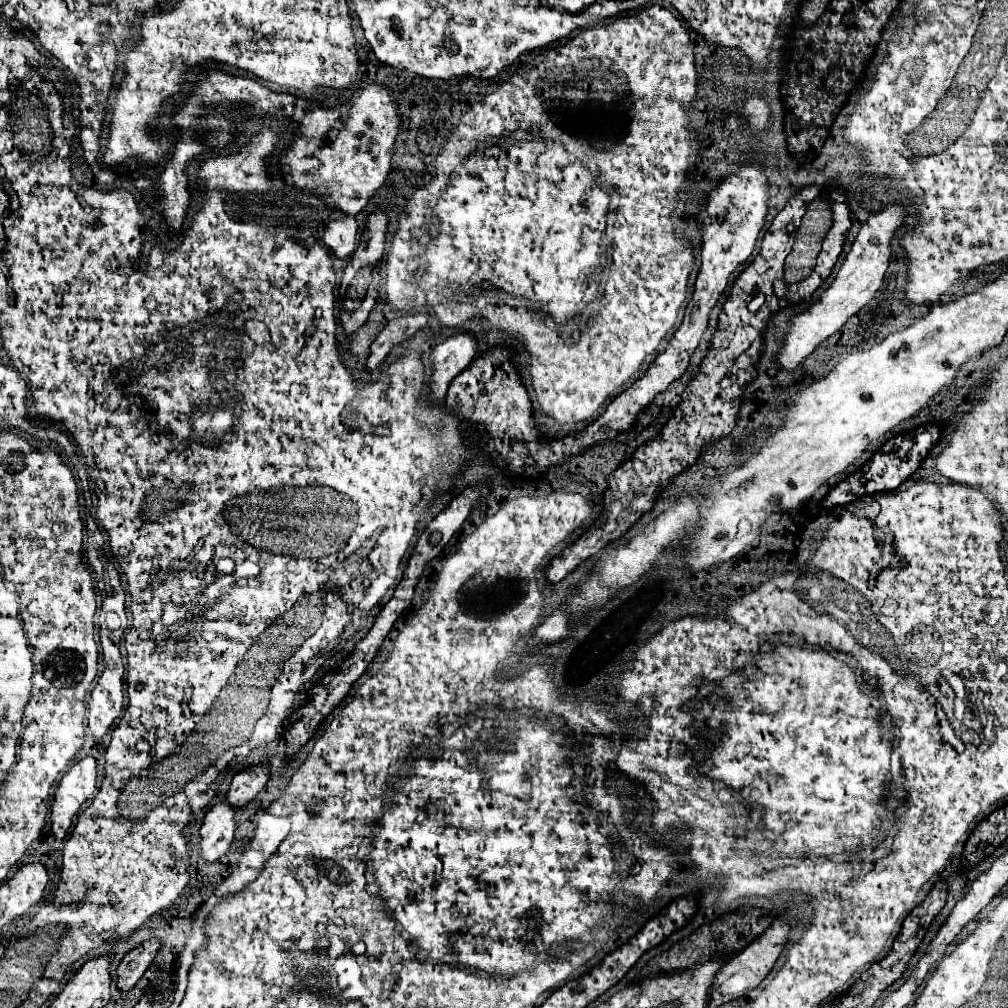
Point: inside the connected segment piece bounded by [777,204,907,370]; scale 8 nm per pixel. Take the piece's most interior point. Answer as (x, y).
(862, 273)

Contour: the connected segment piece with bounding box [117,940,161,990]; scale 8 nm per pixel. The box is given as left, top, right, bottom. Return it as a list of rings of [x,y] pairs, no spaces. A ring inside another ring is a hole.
[[[149,940],[149,942],[143,942],[141,946],[133,948],[119,964],[117,968],[117,986],[121,990],[129,990],[135,986],[135,982],[143,976],[143,972],[149,968],[149,964],[153,962],[153,958],[157,956],[161,948],[161,942],[159,940]]]

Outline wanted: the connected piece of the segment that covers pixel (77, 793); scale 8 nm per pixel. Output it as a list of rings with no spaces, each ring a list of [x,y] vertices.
[[[83,756],[61,778],[51,806],[51,830],[55,838],[61,840],[67,836],[67,830],[71,828],[73,818],[79,812],[81,804],[95,794],[97,788],[95,768],[97,768],[95,758]]]

